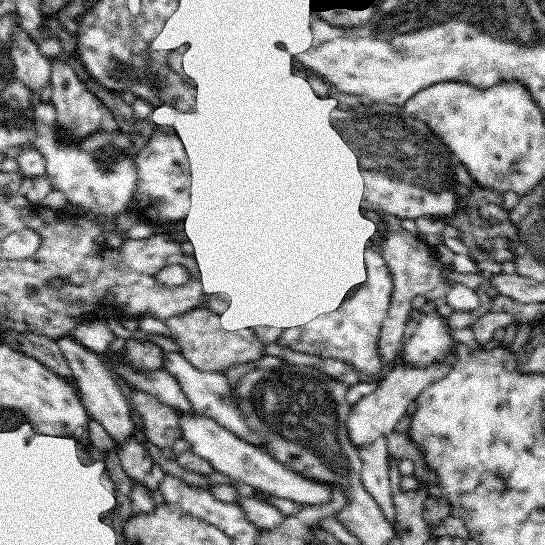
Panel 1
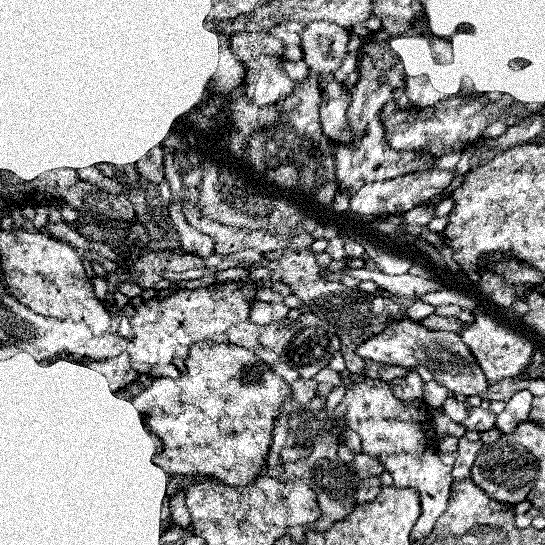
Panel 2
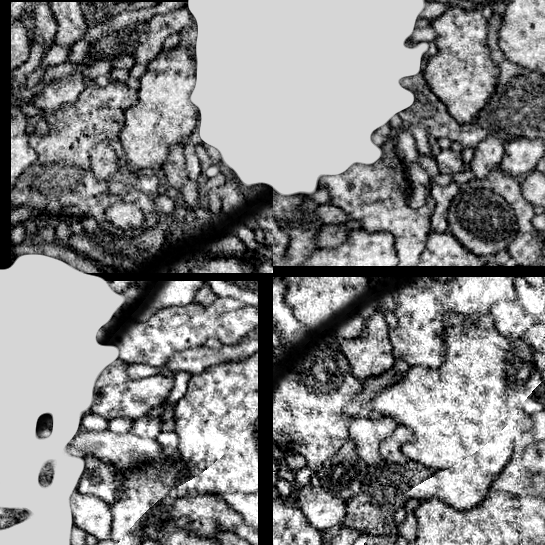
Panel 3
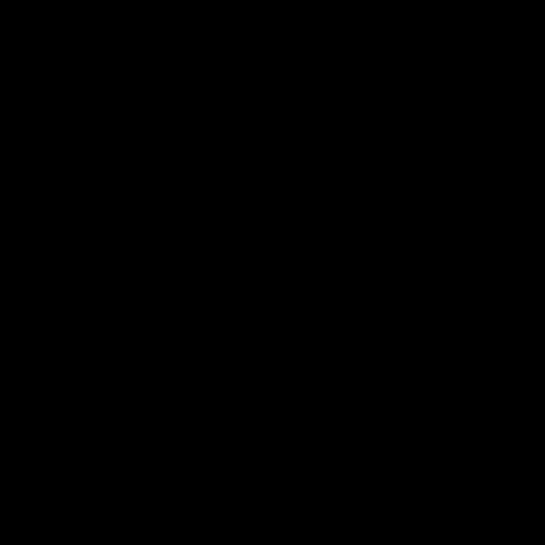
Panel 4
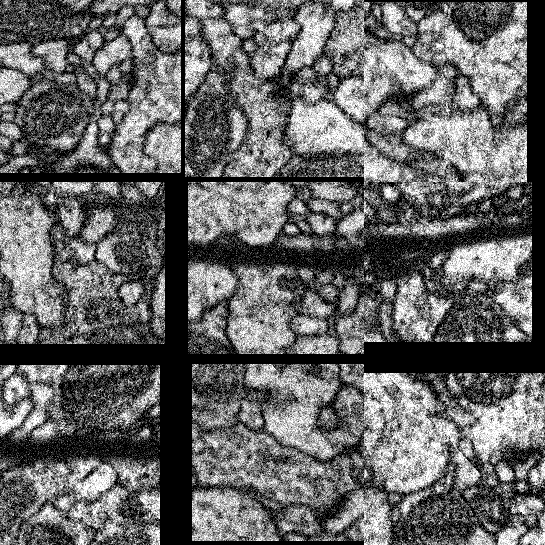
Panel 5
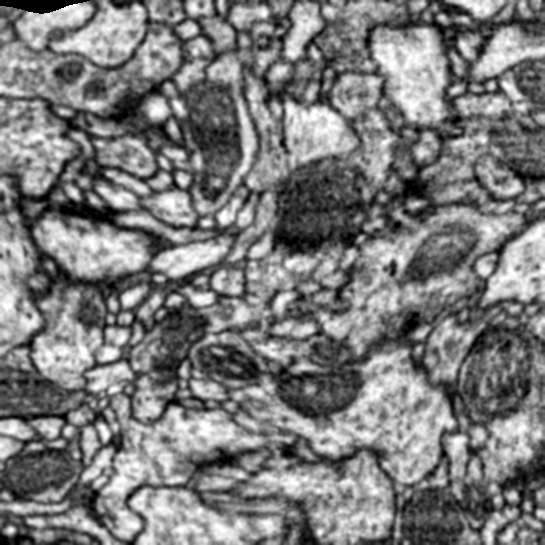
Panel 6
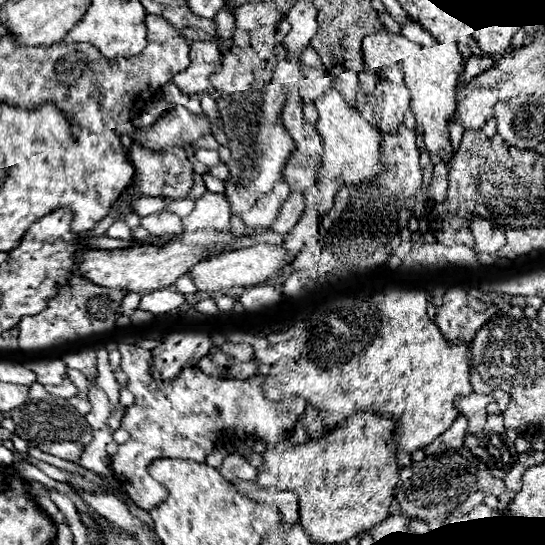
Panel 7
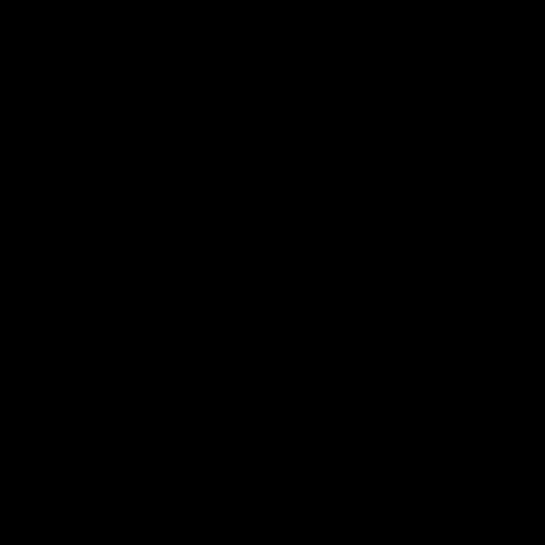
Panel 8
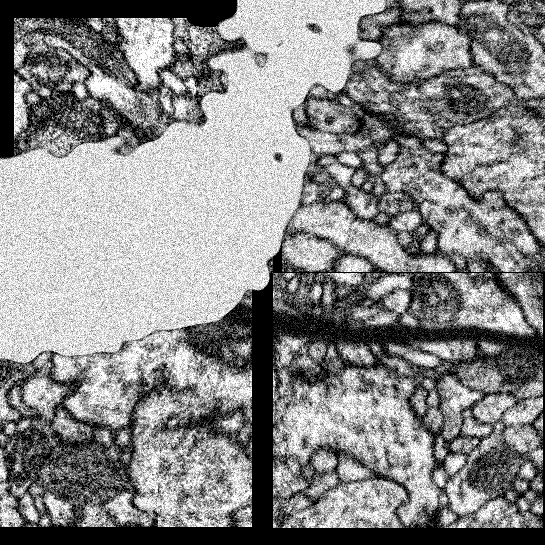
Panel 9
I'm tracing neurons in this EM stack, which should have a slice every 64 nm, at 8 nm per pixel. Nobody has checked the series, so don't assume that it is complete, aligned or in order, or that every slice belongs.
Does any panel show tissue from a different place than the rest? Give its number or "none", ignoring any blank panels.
1

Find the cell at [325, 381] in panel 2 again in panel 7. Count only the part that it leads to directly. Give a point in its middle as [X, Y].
[242, 351]

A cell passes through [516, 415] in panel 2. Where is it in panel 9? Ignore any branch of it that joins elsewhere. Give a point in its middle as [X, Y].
[490, 409]

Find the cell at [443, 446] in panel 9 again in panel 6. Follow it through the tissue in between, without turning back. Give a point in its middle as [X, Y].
[105, 431]

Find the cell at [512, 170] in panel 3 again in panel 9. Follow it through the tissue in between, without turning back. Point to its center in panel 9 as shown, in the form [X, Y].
[525, 413]

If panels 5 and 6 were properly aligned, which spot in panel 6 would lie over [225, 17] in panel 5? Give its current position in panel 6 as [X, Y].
[220, 18]

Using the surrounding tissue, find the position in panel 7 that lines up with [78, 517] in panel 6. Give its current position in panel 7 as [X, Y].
[96, 479]

